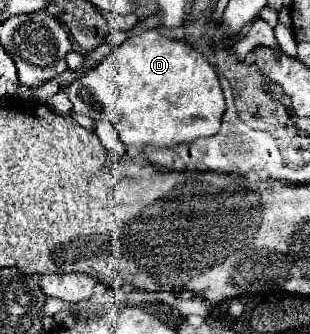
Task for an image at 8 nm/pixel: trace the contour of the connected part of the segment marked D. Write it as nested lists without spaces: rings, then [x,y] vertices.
[[[145,31],[115,47],[87,75],[67,87],[73,111],[113,125],[131,157],[145,157],[145,147],[175,147],[211,137],[221,127],[225,99],[219,77],[193,47]]]

